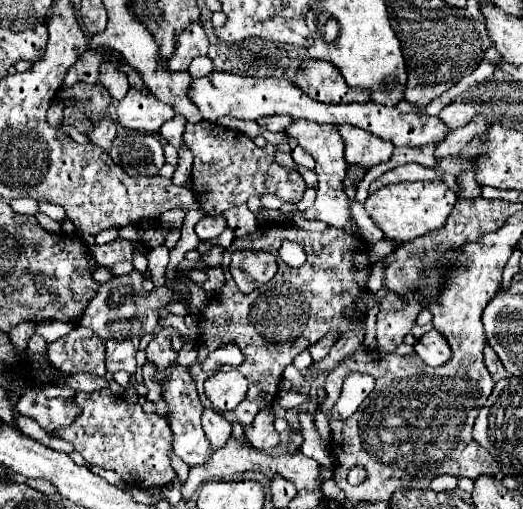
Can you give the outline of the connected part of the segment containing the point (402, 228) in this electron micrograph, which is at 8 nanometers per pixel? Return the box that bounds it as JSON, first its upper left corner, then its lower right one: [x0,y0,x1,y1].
[365,181,457,243]

